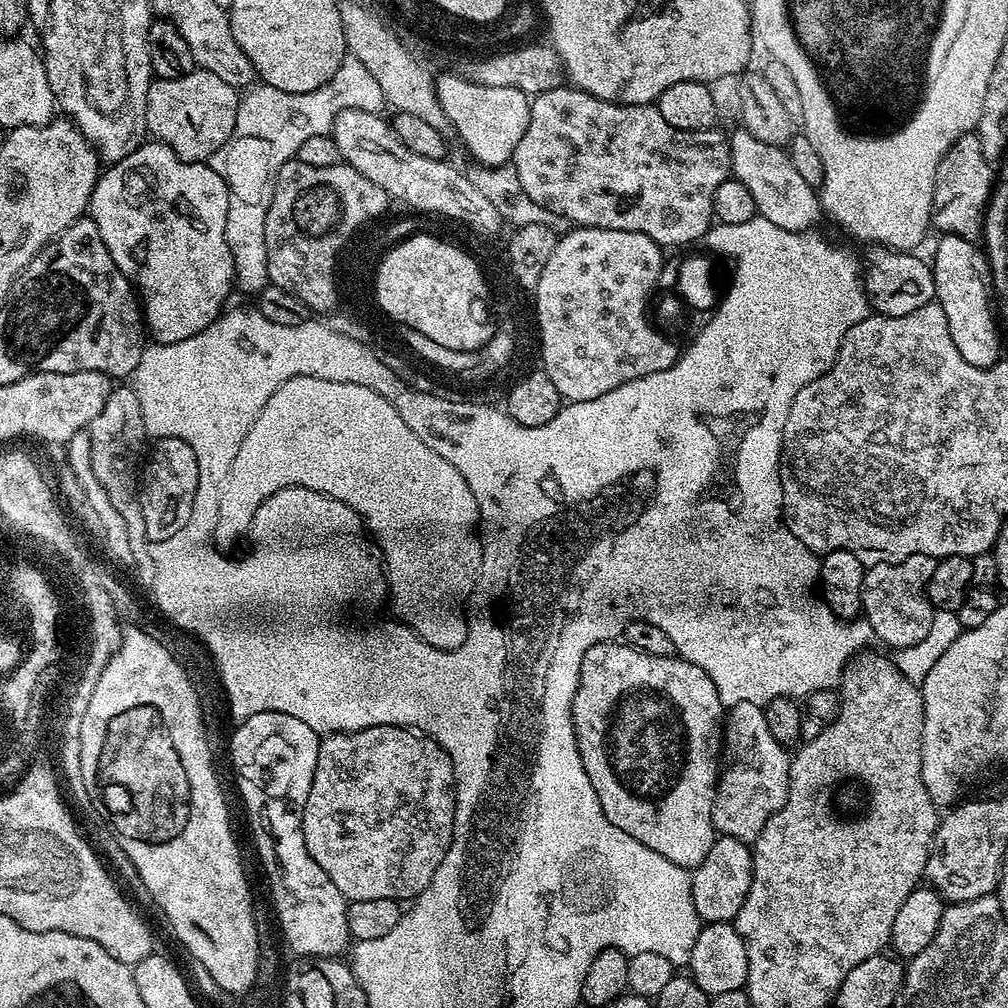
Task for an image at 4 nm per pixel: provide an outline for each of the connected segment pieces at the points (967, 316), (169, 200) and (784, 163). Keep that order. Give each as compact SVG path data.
M944 234L939 239L936 244L936 257L931 257L930 260L936 287L935 303L940 304L946 314L950 338L954 338L958 354L962 354L962 358L966 358L970 366L987 370L1001 359L1000 336L996 333L998 320L990 299L990 284L985 273L984 276L980 273L988 268L987 255L973 241L961 236Z
M149 141L140 145L117 164L109 165L96 180L92 191L90 218L98 226L98 234L102 234L102 242L106 242L106 250L110 250L110 258L122 270L122 274L132 281L139 299L142 301L142 315L146 332L157 344L173 344L182 342L210 326L225 311L224 303L228 295L234 292L234 262L230 254L230 246L226 242L226 218L228 217L229 190L221 176L204 162L186 161L177 157L169 147L160 141Z
M740 126L737 127L736 133L731 133L728 149L732 155L731 175L738 182L742 182L742 186L746 190L750 190L750 195L754 197L752 207L756 209L759 219L767 220L769 224L774 226L782 226L782 230L790 230L791 232L806 232L817 227L816 223L822 220L822 209L817 189L812 188L810 182L805 182L798 174L798 170L794 170L784 148L770 146L766 142L758 142L758 138L754 138L754 134L750 134Z

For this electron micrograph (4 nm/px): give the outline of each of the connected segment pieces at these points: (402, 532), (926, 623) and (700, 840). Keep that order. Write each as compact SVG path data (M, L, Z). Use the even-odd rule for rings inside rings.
M299 376L287 380L272 395L254 426L241 435L240 442L243 448L233 465L230 488L246 488L248 496L256 496L252 500L264 500L281 485L297 484L346 502L350 510L362 517L374 540L376 535L378 548L380 543L386 592L390 600L392 596L395 615L424 643L438 650L452 652L462 647L470 631L466 605L477 587L480 571L480 507L470 486L466 486L466 478L434 451L431 444L422 443L407 420L398 418L398 410L386 398L374 394L374 390L366 390L366 386Z
M914 554L893 564L873 564L864 573L862 590L863 619L868 619L867 627L892 650L914 646L928 636L934 619L934 609L928 600L930 574L934 574L936 560L926 554Z
M605 642L590 646L590 650L586 650L586 654L582 658L578 688L572 699L572 729L576 735L578 754L582 758L582 766L586 770L586 778L590 778L590 786L594 786L594 794L598 794L598 802L602 806L606 818L610 818L610 822L614 822L614 826L618 826L618 830L626 830L626 834L630 834L630 838L638 838L638 842L642 842L642 846L650 846L650 850L654 850L654 854L662 854L662 858L670 858L670 862L689 870L699 866L704 852L710 850L714 839L712 826L714 764L712 768L712 756L721 755L722 725L725 719L725 701L718 698L706 670L694 666L694 662L685 660L679 654L655 656L646 654L637 648L631 648L629 644L623 642Z

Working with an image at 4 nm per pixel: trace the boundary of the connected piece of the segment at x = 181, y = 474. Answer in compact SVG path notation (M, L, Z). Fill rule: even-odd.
M161 436L155 441L156 449L152 457L147 460L142 468L142 483L138 488L142 518L146 518L146 534L152 544L166 542L166 538L174 538L182 526L190 519L190 510L194 510L194 494L198 494L198 458L194 450L182 438L177 436Z

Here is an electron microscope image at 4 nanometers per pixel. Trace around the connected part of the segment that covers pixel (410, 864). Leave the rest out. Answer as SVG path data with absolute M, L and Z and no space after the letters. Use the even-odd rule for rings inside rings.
M370 726L357 732L329 732L318 746L314 782L302 814L306 850L345 900L390 898L411 902L430 886L434 870L446 858L454 834L456 775L441 744L411 728Z

